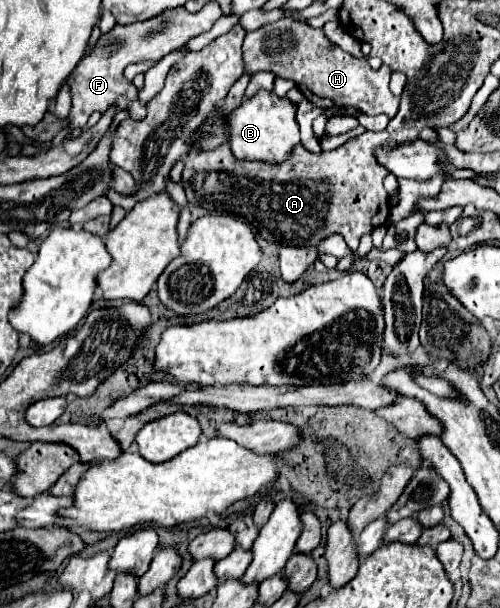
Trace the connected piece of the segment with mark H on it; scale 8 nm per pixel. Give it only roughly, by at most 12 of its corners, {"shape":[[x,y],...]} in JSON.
{"shape":[[282,18],[244,38],[246,70],[292,78],[320,108],[398,112],[372,70]]}

